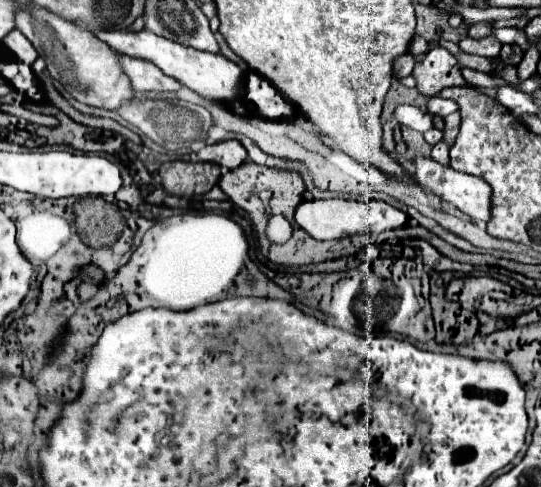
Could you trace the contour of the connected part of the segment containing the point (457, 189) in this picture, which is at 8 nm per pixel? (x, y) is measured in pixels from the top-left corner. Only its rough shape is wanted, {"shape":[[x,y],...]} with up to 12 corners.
{"shape":[[431,156],[413,178],[475,222],[491,218],[491,186]]}

